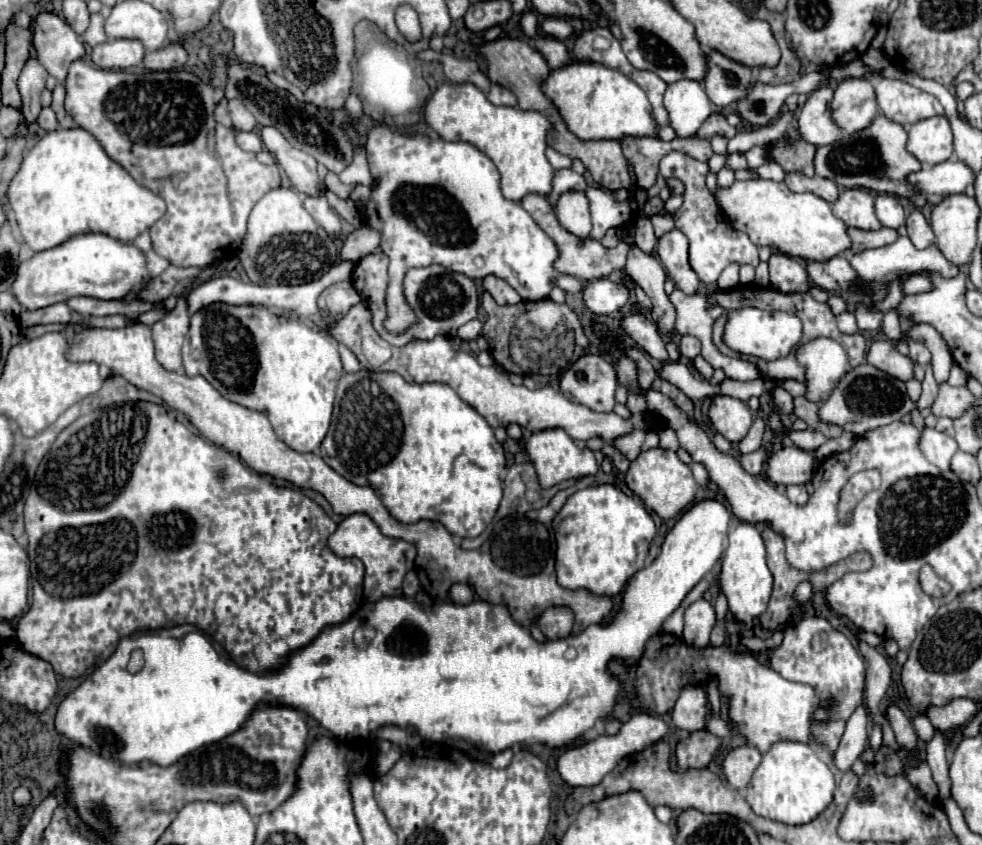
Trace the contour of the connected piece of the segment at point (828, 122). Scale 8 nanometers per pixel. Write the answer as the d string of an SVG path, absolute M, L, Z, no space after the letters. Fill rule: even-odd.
M820 86L814 92L810 92L804 106L800 106L798 132L804 142L810 142L814 146L824 146L842 138L840 128L836 128L828 112L832 94L834 90L830 86Z

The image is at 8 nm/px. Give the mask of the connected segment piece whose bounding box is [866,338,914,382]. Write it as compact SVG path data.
M874 340L872 346L866 352L866 362L880 368L882 372L888 372L890 376L906 382L910 380L912 374L912 360L908 356L902 356L896 350L894 340Z

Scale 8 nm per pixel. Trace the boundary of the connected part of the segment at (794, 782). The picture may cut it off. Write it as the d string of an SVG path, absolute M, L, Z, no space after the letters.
M780 740L762 756L746 788L746 802L762 816L782 824L806 824L816 818L830 802L836 788L834 774L818 756L814 746L794 740Z

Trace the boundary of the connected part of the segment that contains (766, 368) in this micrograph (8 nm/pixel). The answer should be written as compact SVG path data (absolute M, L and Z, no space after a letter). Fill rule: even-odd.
M788 354L786 358L778 358L778 360L750 358L750 362L754 362L758 366L758 370L764 378L772 378L772 380L796 378L796 380L804 382L804 368L800 368L800 364L796 364L794 354Z

